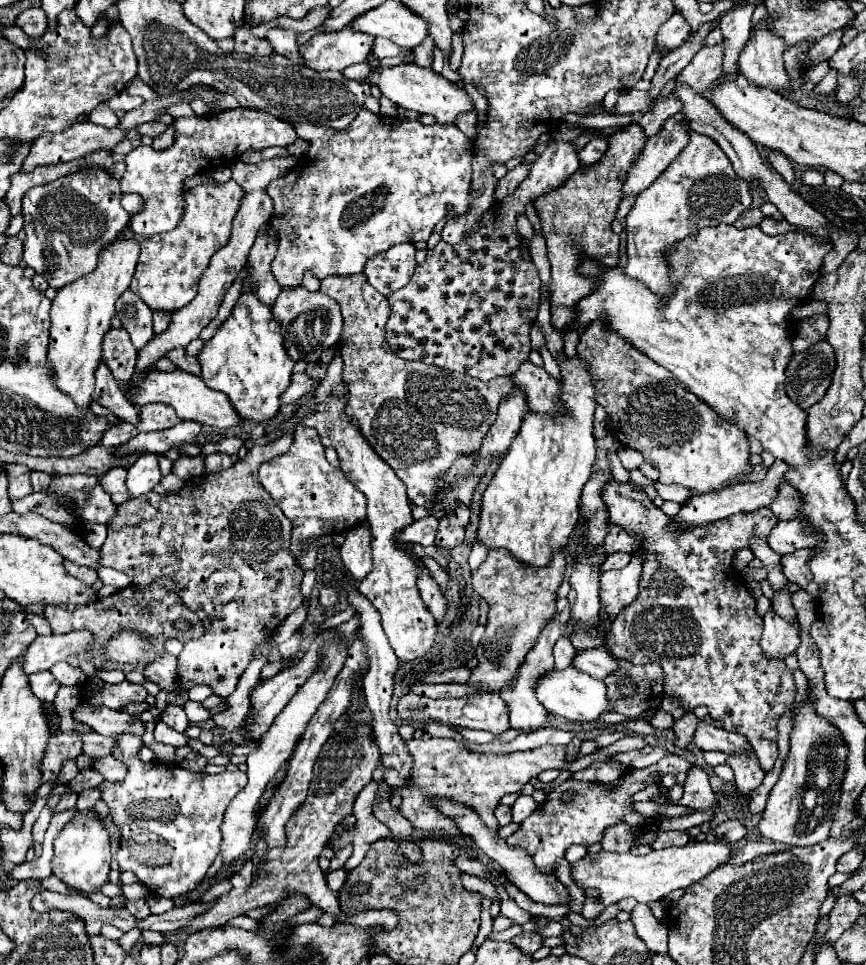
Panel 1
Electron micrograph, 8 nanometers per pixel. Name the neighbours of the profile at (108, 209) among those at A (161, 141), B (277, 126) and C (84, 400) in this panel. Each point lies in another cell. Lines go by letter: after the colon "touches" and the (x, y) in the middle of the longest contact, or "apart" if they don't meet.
A: apart
B: touches (119, 187)
C: touches (93, 269)

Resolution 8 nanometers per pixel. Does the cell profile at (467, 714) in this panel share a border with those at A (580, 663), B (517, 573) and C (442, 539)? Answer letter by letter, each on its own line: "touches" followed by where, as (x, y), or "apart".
A: apart
B: touches (489, 691)
C: apart

